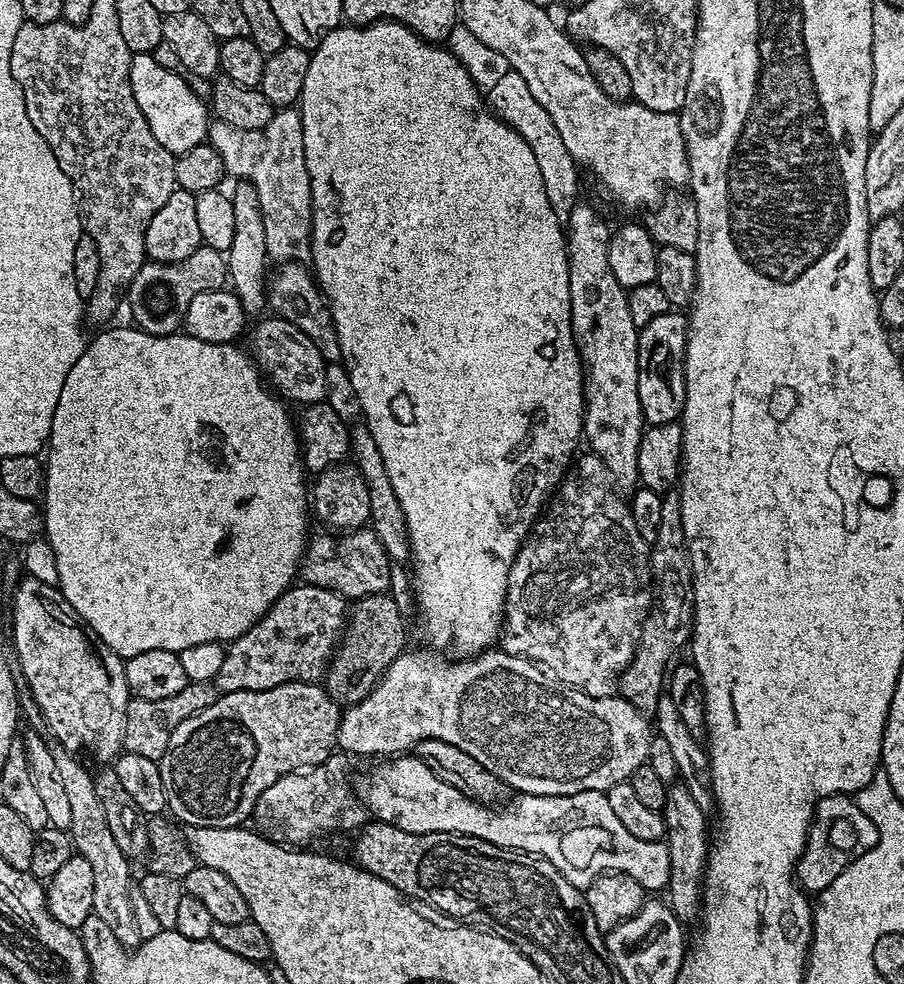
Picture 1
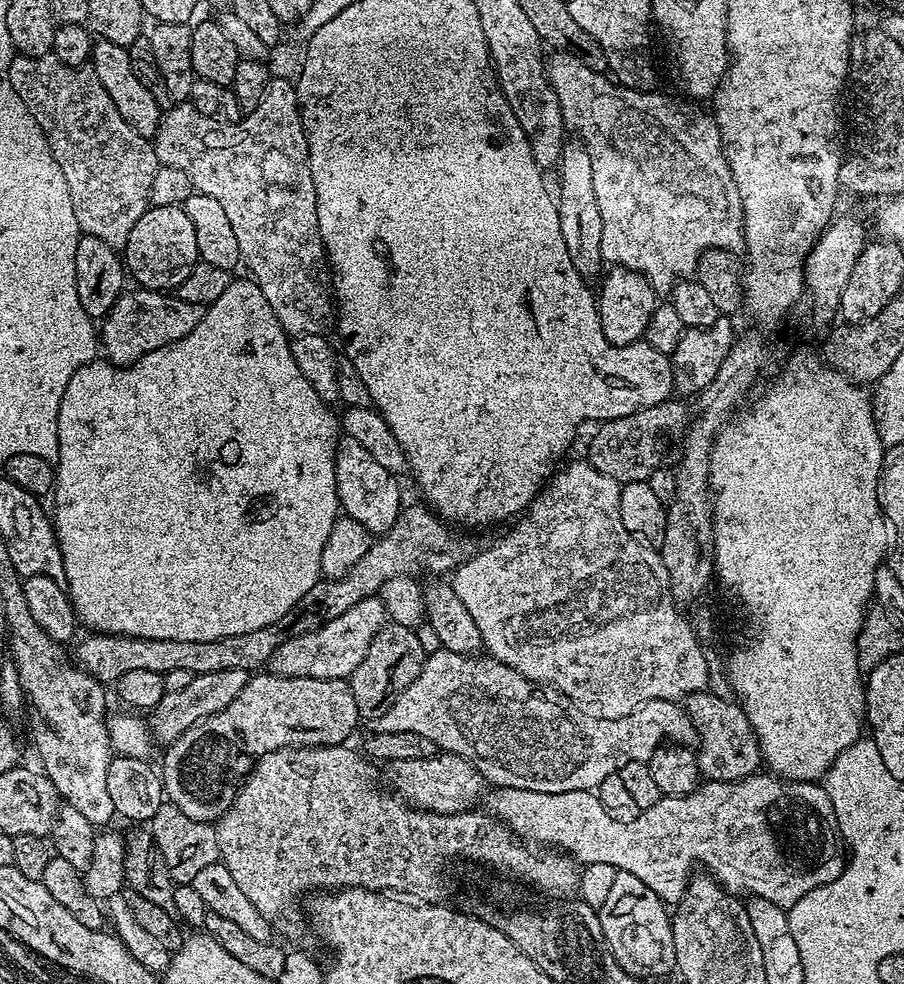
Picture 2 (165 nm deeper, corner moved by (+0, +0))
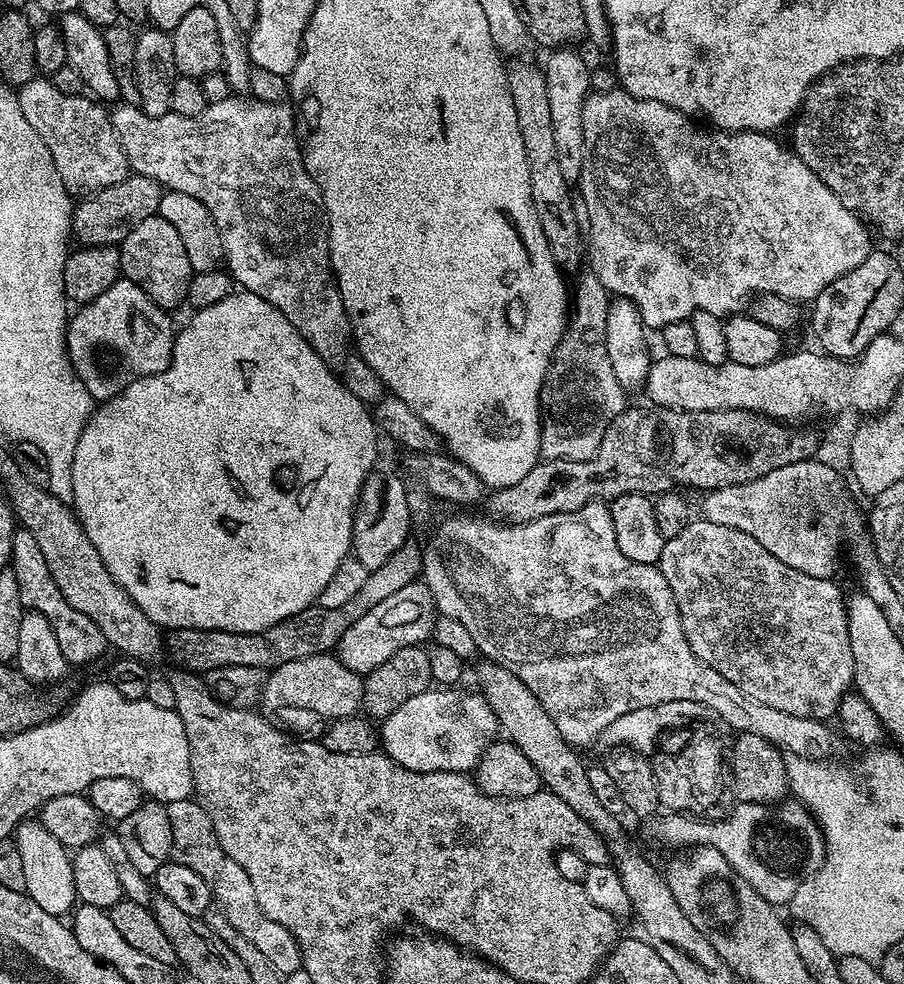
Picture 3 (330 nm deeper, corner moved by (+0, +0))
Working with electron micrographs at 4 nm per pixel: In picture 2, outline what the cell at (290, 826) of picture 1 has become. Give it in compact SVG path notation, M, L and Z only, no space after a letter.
M443 750L437 751L435 756L426 758L414 758L410 762L391 762L388 768L387 787L393 793L399 795L400 799L413 808L423 808L428 812L467 812L477 807L476 799L483 794L486 789L486 781L473 764L466 758L456 756L453 752Z

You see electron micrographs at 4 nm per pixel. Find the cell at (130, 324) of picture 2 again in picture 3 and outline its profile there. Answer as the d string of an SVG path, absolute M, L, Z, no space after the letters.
M123 278L116 280L114 286L110 286L110 290L105 290L103 294L98 294L98 298L94 298L89 304L75 309L74 315L68 322L68 357L72 360L72 369L76 371L76 377L82 382L82 386L86 386L86 390L90 390L93 401L103 402L105 400L112 400L118 394L122 394L122 390L126 390L136 380L153 376L168 368L168 364L172 361L172 347L176 345L176 332L174 327L172 328L172 320L168 316L171 315L165 309L159 308L137 284Z

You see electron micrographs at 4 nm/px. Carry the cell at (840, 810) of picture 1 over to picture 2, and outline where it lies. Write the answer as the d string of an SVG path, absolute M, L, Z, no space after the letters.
M775 774L764 775L747 776L744 780L738 781L708 780L707 782L701 783L699 788L696 788L685 796L661 795L660 800L654 802L654 806L643 809L638 814L638 818L634 818L634 822L618 822L614 818L610 818L610 814L606 814L606 810L602 806L599 795L592 790L587 792L570 790L562 794L542 794L538 790L496 788L493 791L492 801L486 805L486 808L491 815L495 816L513 834L525 842L531 842L533 845L540 844L536 846L543 846L548 850L559 850L561 853L571 856L577 865L580 866L593 864L594 862L606 862L607 864L613 864L619 871L634 874L634 878L642 878L642 882L646 882L646 886L650 886L650 890L654 890L654 894L658 894L658 898L663 900L665 905L675 906L679 903L688 889L689 879L694 872L692 867L696 863L700 863L704 867L701 869L711 873L717 883L727 889L727 891L733 894L740 894L743 888L745 888L748 891L747 895L749 897L757 896L758 898L766 898L766 902L774 902L774 906L787 910L794 906L794 902L798 902L798 898L802 898L802 894L810 894L810 890L814 890L818 886L826 886L830 882L834 882L834 878L838 878L838 874L842 874L846 863L846 845L844 836L841 834L840 827L838 826L838 818L834 814L834 806L830 802L830 798L826 794L823 786L819 783L806 780L785 780Z

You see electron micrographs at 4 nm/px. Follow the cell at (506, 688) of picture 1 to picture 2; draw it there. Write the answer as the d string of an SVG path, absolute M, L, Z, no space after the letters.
M445 650L425 659L422 674L402 690L398 702L394 702L382 718L374 721L374 728L378 732L406 730L410 734L422 734L422 738L430 738L437 749L469 760L489 785L538 790L542 794L599 789L600 783L619 774L626 762L646 762L665 742L692 746L698 740L694 722L677 701L651 700L622 718L605 720L589 714L557 688L533 684L509 664L493 660L487 654L464 655Z

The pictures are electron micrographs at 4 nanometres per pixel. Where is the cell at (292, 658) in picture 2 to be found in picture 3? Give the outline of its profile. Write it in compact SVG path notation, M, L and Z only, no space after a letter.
M413 582L410 586L402 586L398 594L390 594L386 602L378 602L374 610L362 614L362 618L358 618L358 622L354 622L354 626L350 626L350 630L346 630L346 634L342 634L342 638L336 643L335 655L339 656L346 670L361 674L373 672L378 670L378 666L382 666L382 662L398 654L398 650L423 645L423 640L431 641L437 619L436 603L428 585Z

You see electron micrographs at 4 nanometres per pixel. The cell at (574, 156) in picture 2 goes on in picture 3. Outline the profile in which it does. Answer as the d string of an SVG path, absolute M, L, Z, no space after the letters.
M571 47L549 51L547 56L548 61L542 64L542 71L546 82L546 98L550 102L550 119L554 125L554 143L558 163L562 169L562 178L566 178L568 184L575 185L580 179L580 171L584 165L582 110L593 87L592 80L588 77L587 62Z

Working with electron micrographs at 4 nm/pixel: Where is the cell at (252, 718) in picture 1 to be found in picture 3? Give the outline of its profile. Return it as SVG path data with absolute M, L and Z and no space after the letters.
M323 652L271 669L264 682L262 712L293 733L312 734L315 728L320 730L334 720L357 715L363 702L364 681L361 673L346 670L339 656Z

